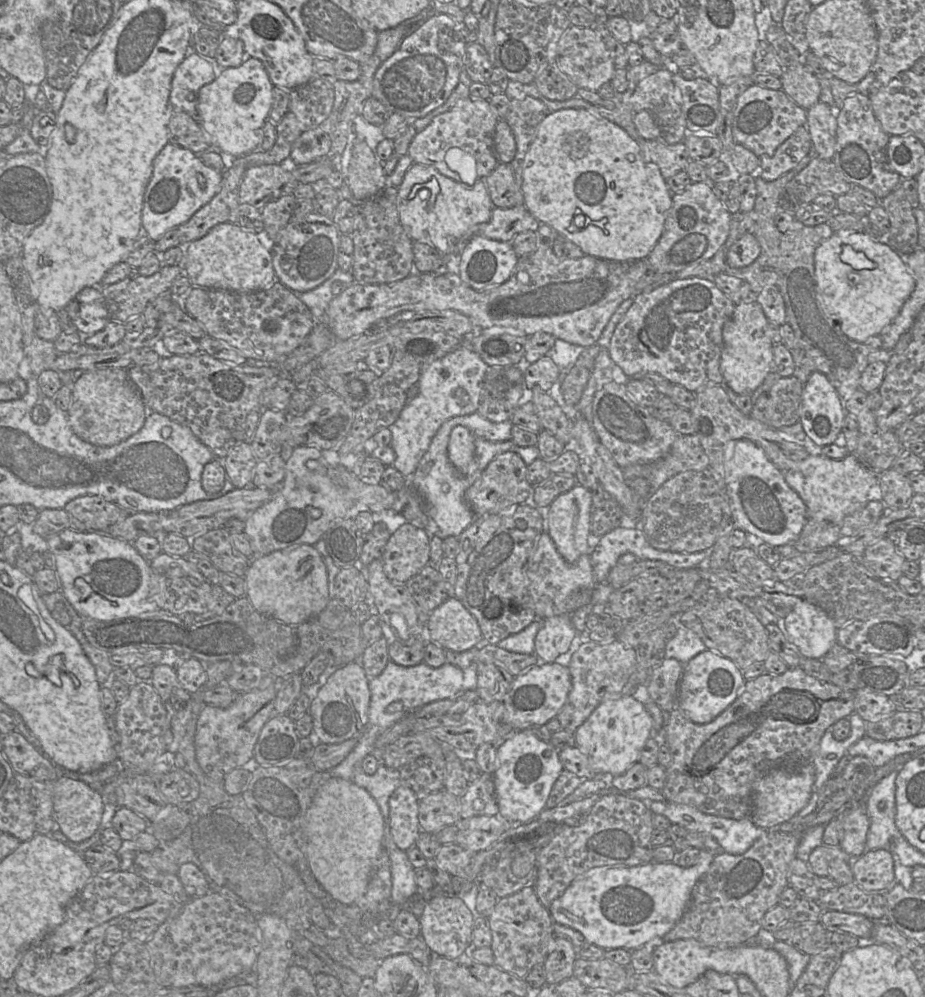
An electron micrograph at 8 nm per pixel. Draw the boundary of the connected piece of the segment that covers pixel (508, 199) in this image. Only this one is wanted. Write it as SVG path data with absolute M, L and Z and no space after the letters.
M499 163L488 176L480 179L485 182L494 207L512 208L524 204L522 190L517 190L509 164Z

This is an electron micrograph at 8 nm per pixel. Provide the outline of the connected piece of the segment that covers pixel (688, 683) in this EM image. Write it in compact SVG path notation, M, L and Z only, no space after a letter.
M707 649L685 664L679 687L678 707L693 723L707 724L736 700L745 682L743 671L732 660Z

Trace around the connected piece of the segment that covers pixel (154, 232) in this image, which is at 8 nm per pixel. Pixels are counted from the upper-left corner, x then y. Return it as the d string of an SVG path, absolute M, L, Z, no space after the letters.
M167 143L153 161L152 176L143 198L142 231L157 241L169 229L187 222L219 191L223 173L207 167L188 149Z

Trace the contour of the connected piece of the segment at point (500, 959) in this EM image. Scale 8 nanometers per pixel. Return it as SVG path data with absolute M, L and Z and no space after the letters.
M525 887L510 896L499 898L487 922L492 934L490 948L495 966L524 979L534 966L543 965L555 937L554 921L533 887Z

